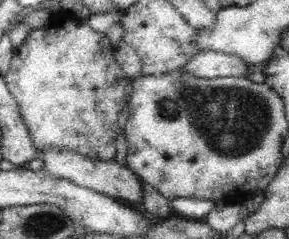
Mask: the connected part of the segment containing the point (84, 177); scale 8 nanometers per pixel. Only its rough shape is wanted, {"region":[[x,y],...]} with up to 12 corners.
{"region":[[37,150],[43,169],[138,208],[144,180],[116,160]]}

